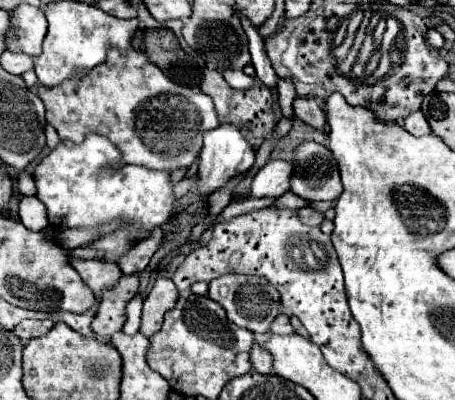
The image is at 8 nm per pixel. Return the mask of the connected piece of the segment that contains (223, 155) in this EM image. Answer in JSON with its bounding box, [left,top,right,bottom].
[197,124,255,208]

